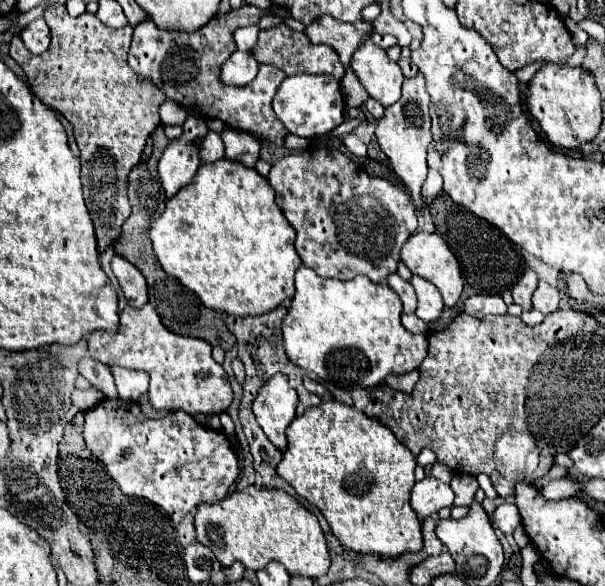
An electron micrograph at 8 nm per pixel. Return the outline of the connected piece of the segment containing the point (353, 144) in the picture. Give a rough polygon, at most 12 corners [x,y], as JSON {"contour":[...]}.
{"contour":[[353,131],[345,133],[343,145],[361,159],[367,145]]}

